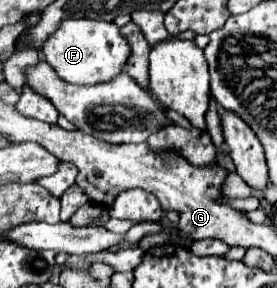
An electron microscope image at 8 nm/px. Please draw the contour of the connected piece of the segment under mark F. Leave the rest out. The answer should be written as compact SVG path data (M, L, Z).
M68 18L46 40L42 52L46 62L54 68L58 78L62 78L64 82L98 84L98 82L110 82L118 74L122 74L122 68L130 56L130 46L120 36L120 28L112 22L90 20L90 18L82 18L82 20Z

